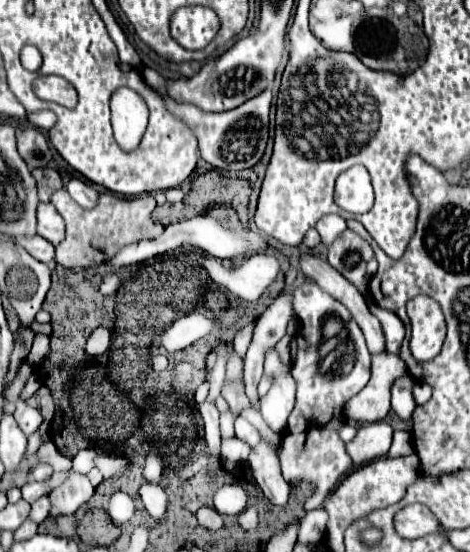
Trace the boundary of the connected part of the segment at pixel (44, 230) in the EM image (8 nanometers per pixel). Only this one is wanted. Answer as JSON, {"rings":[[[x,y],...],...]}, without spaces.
{"rings":[[[39,204],[37,208],[37,234],[49,240],[53,246],[65,238],[65,224],[61,214],[51,204]]]}

